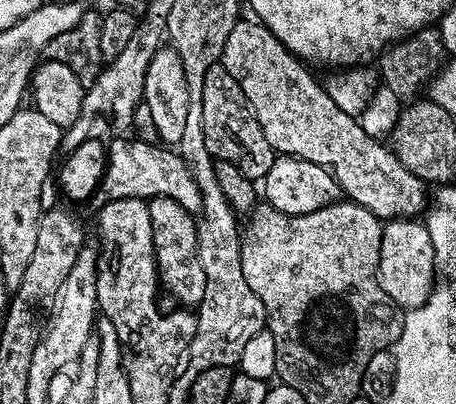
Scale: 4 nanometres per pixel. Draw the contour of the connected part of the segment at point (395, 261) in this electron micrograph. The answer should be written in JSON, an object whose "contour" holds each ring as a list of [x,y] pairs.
{"contour":[[[389,219],[384,222],[379,247],[377,282],[391,295],[395,304],[408,311],[419,307],[433,294],[438,276],[435,247],[431,243],[428,224],[417,219]]]}

